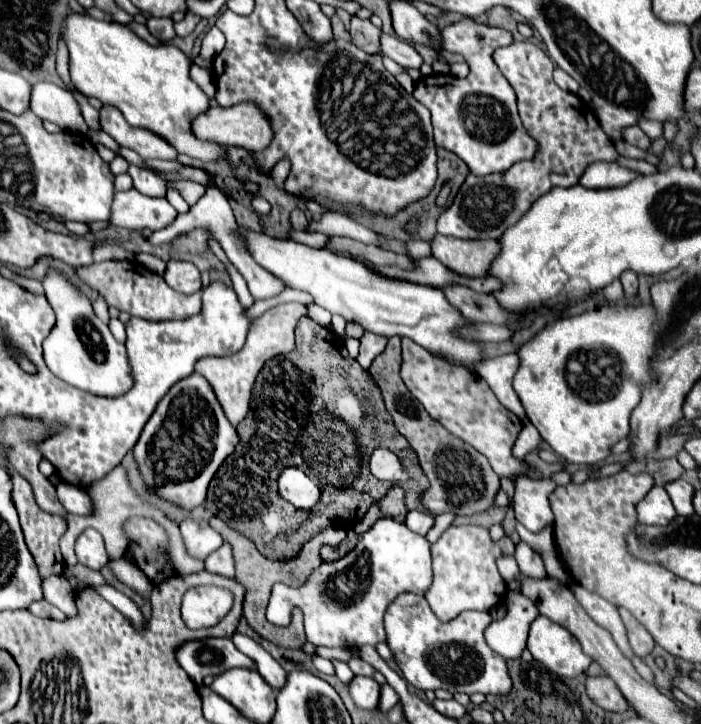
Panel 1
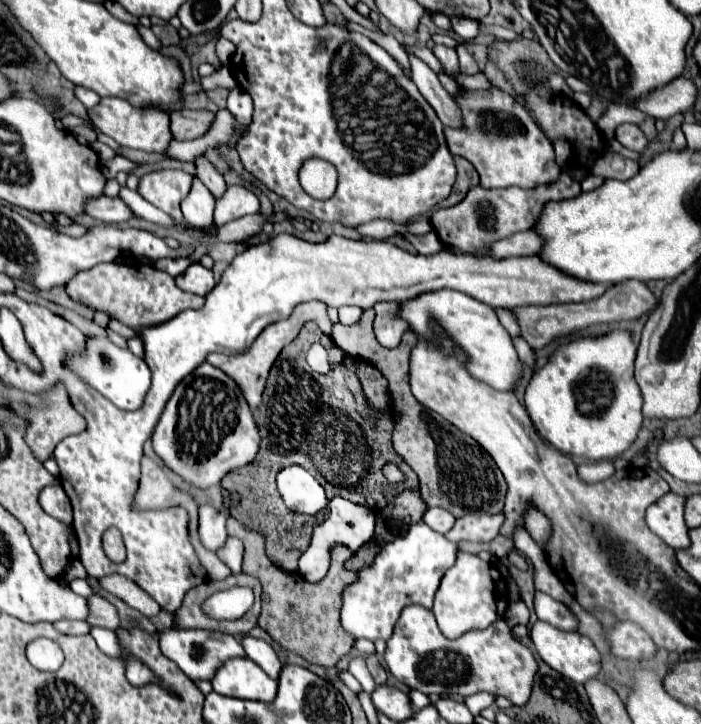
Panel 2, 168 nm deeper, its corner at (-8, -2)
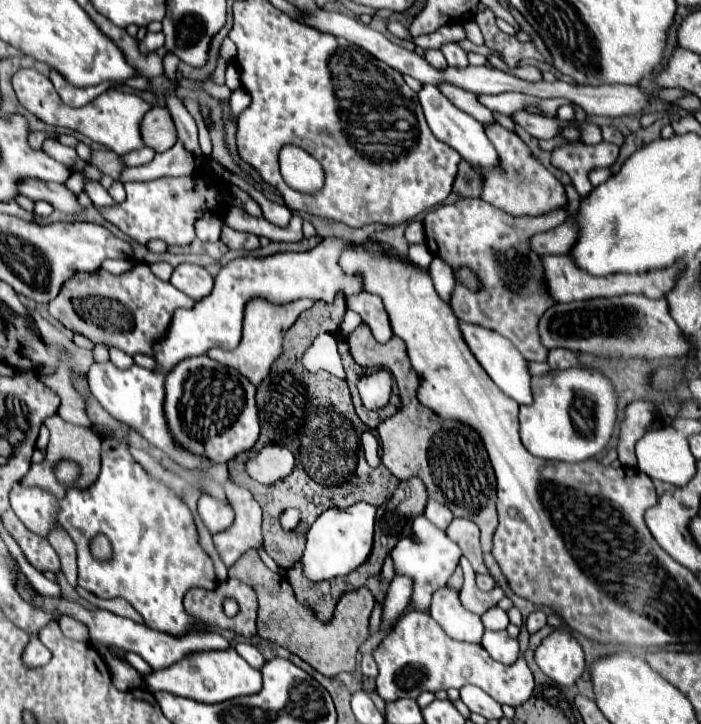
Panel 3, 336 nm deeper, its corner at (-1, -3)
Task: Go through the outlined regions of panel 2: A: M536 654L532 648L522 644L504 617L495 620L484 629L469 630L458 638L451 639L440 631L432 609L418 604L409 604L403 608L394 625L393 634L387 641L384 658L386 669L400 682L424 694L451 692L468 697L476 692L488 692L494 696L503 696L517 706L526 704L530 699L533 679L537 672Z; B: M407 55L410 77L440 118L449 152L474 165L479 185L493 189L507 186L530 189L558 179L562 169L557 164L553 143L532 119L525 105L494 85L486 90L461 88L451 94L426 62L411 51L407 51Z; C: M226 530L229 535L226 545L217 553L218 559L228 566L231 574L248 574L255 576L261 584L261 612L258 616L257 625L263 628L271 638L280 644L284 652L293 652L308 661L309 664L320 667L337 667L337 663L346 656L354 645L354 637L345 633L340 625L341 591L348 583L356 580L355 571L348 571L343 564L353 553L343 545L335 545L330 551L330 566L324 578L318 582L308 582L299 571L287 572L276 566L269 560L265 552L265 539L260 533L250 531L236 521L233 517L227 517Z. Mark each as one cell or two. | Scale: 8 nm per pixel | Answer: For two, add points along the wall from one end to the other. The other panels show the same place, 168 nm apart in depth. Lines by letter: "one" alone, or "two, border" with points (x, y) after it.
A: one
B: two, border (454, 94), (453, 99), (460, 113), (460, 125), (457, 127), (443, 127)
C: two, border (229, 537), (237, 537), (242, 542), (244, 549), (241, 563), (242, 572)

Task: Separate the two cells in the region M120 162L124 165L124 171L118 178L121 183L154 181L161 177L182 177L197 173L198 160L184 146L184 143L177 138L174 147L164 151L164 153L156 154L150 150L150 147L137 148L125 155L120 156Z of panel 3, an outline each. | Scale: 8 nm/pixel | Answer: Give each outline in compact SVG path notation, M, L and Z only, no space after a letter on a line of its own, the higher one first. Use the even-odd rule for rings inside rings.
M177 138L174 147L156 154L148 165L127 167L118 178L121 183L154 181L161 177L182 177L197 173L198 160Z
M143 146L125 155L121 155L120 162L123 163L124 168L144 166L148 165L155 155L155 151L150 150L150 147Z

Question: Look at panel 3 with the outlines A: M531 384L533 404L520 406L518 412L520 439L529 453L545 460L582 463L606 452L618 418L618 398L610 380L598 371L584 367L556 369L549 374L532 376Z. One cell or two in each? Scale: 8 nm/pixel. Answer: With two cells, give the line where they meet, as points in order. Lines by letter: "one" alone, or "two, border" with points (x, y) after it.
A: one

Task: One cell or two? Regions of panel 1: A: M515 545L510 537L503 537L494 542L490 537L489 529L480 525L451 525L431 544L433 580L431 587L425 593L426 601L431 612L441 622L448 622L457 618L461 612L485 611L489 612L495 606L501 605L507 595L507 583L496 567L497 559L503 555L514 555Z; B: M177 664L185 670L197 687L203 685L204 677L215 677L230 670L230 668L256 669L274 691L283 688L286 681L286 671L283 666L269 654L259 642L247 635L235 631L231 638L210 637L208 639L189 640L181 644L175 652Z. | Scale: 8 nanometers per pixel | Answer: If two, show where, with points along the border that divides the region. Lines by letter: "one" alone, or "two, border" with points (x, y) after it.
A: one
B: two, border (231, 638), (231, 641), (252, 660), (255, 668)

